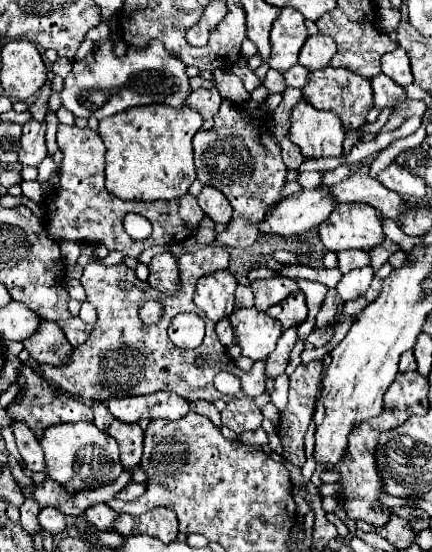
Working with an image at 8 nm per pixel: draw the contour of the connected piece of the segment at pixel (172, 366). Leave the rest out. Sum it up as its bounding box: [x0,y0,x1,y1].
[41,245,265,403]

